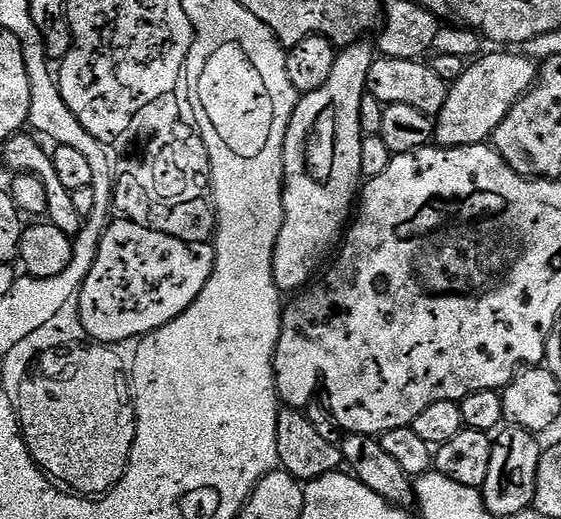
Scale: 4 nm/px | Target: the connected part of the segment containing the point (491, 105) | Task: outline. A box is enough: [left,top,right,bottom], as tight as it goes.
[435,50,539,148]

